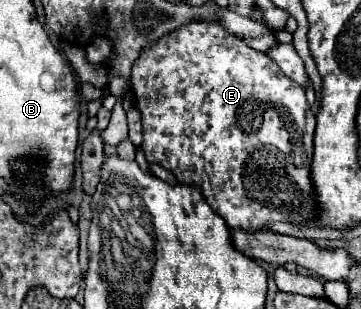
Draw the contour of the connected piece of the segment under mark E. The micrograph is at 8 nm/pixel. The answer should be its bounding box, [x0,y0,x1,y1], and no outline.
[132,21,320,233]

